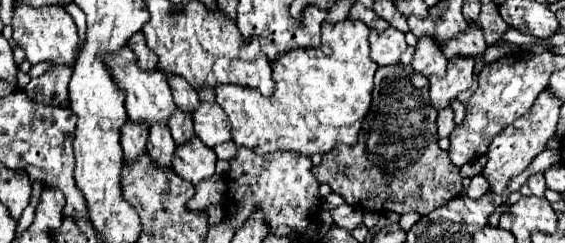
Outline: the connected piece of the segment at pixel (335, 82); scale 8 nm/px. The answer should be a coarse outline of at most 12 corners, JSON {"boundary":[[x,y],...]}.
{"boundary":[[363,21],[275,59],[271,97],[215,87],[235,145],[357,141],[377,63]]}

